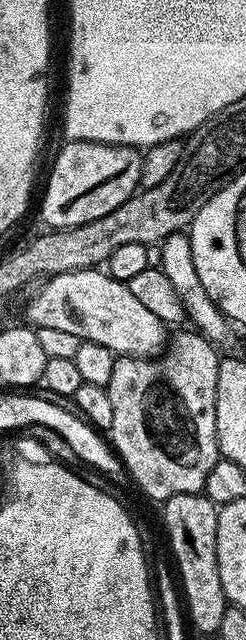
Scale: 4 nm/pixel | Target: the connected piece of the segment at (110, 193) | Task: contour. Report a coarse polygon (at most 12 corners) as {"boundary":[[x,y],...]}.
{"boundary":[[74,140],[53,160],[41,216],[95,222],[138,191],[142,153]]}

